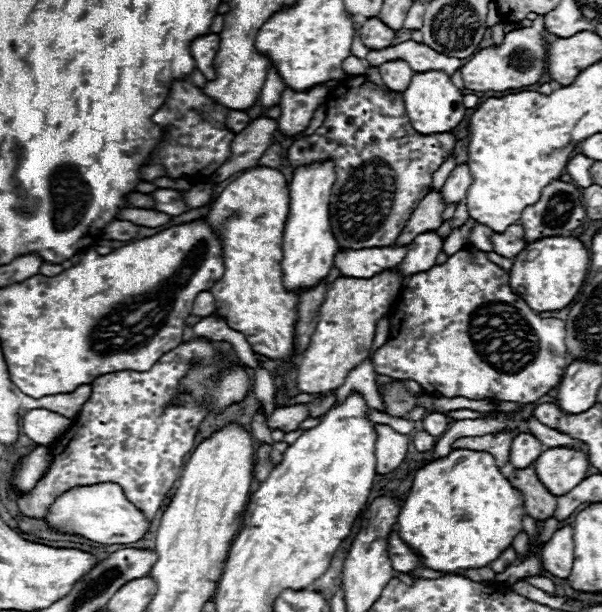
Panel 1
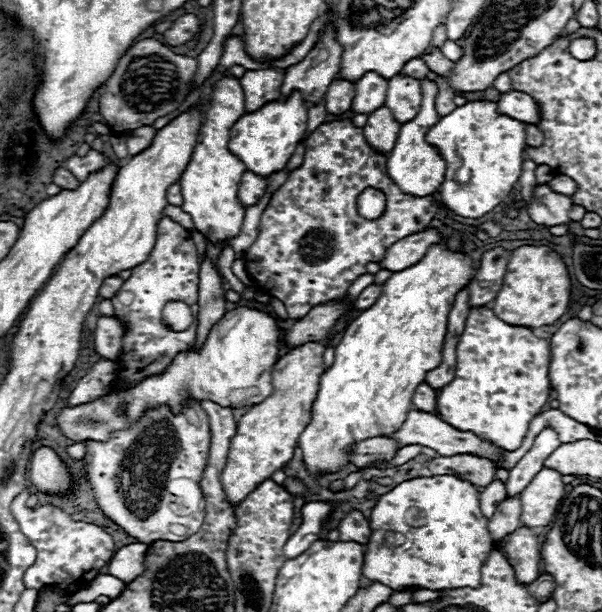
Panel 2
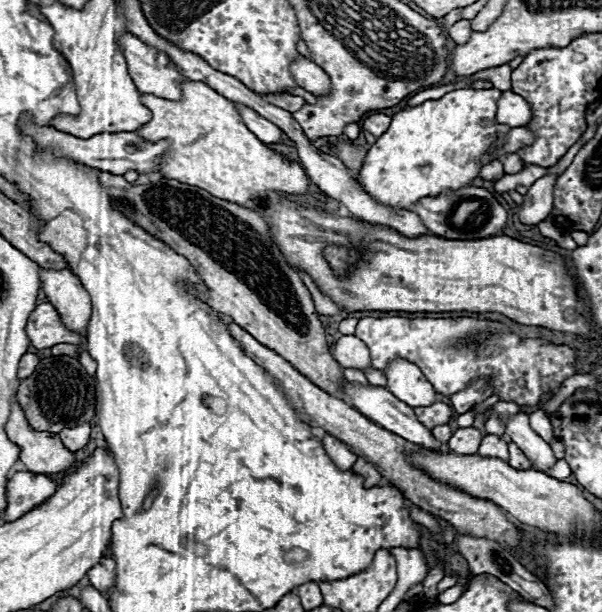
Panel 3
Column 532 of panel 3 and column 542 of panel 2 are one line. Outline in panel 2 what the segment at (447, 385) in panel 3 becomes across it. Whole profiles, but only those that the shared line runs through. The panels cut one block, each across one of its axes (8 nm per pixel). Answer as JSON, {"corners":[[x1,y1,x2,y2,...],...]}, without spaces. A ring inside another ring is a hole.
{"corners":[[472,308,466,320,466,328,460,336,456,348,458,364,456,374,450,384,438,390,438,416,446,420,450,426,462,432,474,432,478,438,498,444,504,450,520,448,530,420,542,412,544,404,548,402,550,394,550,380,548,380,548,364,550,364,550,346,546,340,536,338,530,328,524,326,510,326,494,316,490,308]]}

